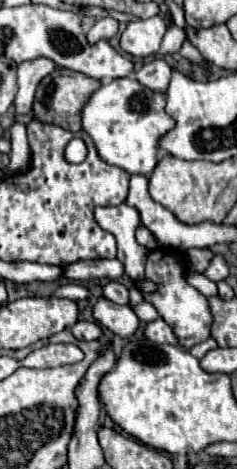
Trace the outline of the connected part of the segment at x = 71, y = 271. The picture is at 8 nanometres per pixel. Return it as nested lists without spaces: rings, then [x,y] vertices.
[[[79,260],[63,266],[63,278],[67,280],[93,280],[109,278],[117,280],[123,276],[123,264],[119,260]]]

